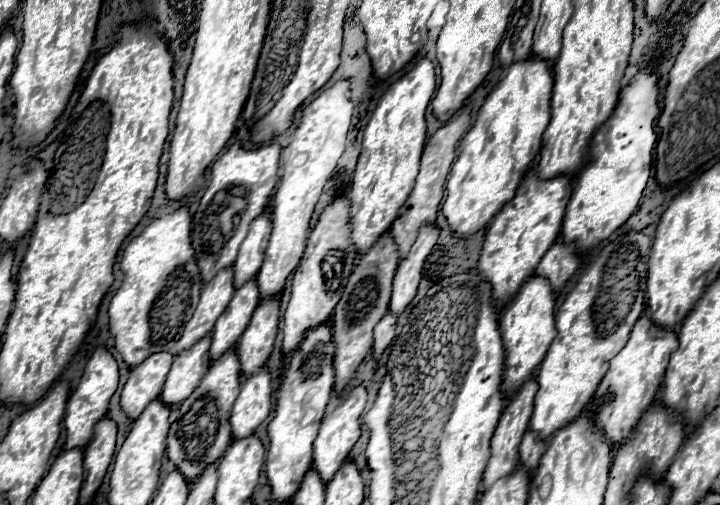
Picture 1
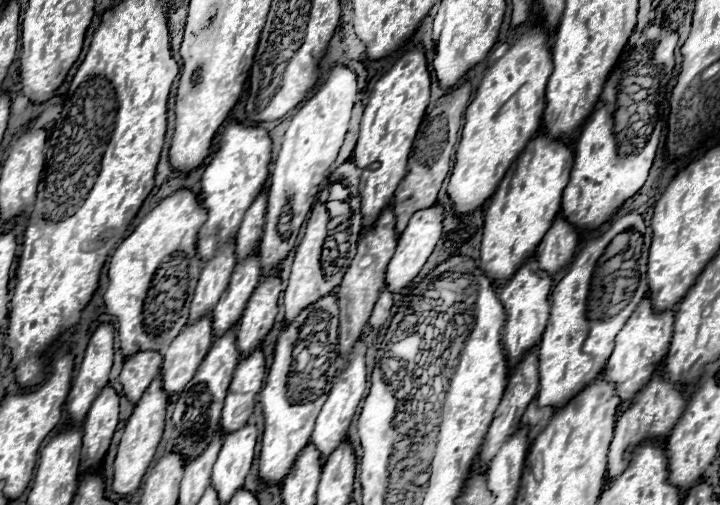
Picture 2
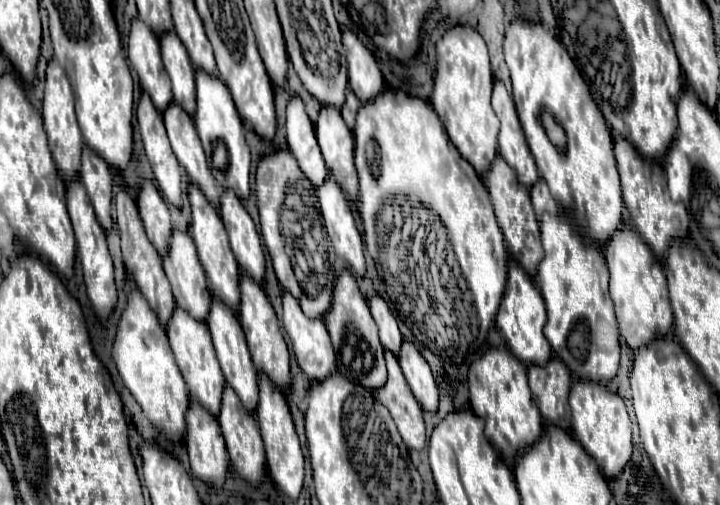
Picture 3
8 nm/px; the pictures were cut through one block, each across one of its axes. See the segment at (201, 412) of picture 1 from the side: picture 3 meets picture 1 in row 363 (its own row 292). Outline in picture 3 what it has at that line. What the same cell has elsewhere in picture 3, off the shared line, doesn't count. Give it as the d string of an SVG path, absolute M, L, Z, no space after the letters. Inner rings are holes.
M192 184L190 186L190 206L192 206L192 224L190 224L190 234L196 242L198 248L198 258L206 270L208 278L208 288L214 296L218 296L226 306L236 308L240 302L240 292L238 292L238 280L240 280L240 268L238 262L234 260L234 254L230 252L230 242L226 240L226 228L222 228L222 218L218 216L218 210L214 204L202 196L202 190Z

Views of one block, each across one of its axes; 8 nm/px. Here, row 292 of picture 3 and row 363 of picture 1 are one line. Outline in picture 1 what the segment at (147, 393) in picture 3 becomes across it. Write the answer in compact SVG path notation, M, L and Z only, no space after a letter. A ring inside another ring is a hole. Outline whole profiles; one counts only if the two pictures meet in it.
M180 208L174 214L154 220L124 250L120 262L124 282L110 302L108 316L110 316L110 334L114 336L116 350L130 366L138 366L148 354L168 352L182 336L182 326L186 324L186 318L190 318L190 314L194 314L194 306L198 306L202 280L196 266L194 250L190 246L192 244L190 222L192 220L188 208ZM168 276L170 282L166 282ZM160 292L162 298L158 298ZM156 298L158 302L154 302Z

